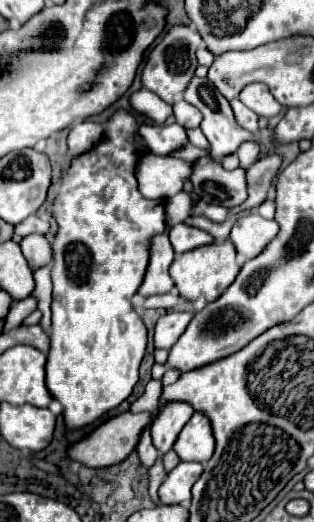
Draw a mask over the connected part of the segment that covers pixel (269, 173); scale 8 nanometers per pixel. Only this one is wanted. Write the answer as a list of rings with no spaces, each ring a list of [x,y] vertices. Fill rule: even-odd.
[[[269,155],[265,159],[259,159],[249,167],[249,199],[241,205],[231,209],[231,213],[239,213],[243,209],[251,209],[261,205],[267,199],[267,191],[273,183],[273,177],[279,173],[279,167],[283,163],[281,155]]]

